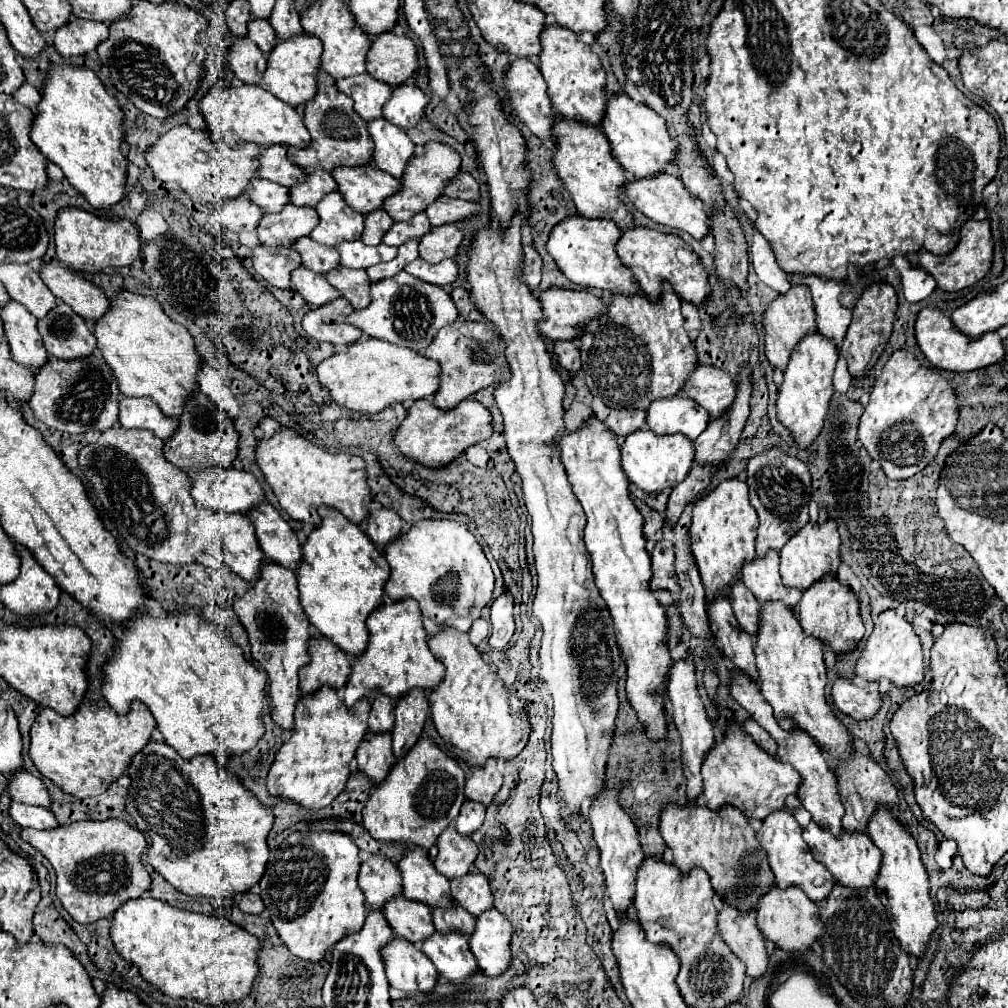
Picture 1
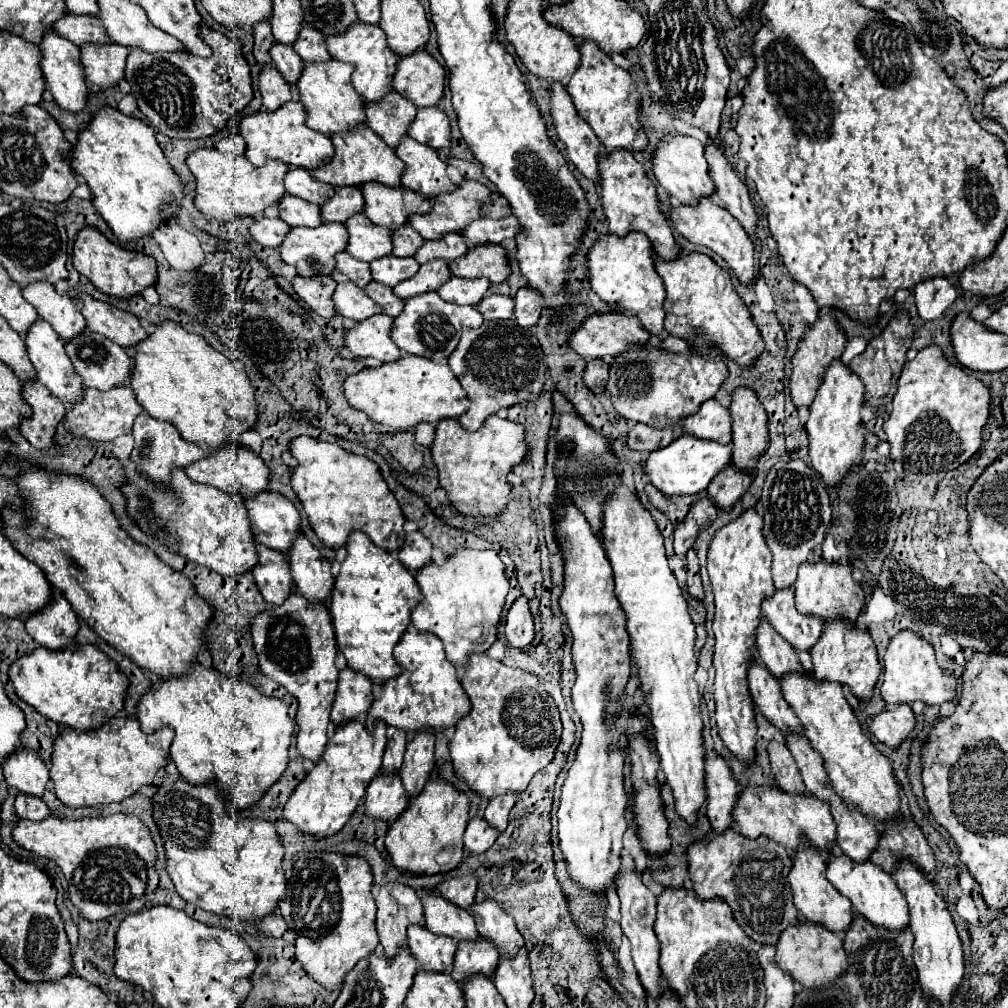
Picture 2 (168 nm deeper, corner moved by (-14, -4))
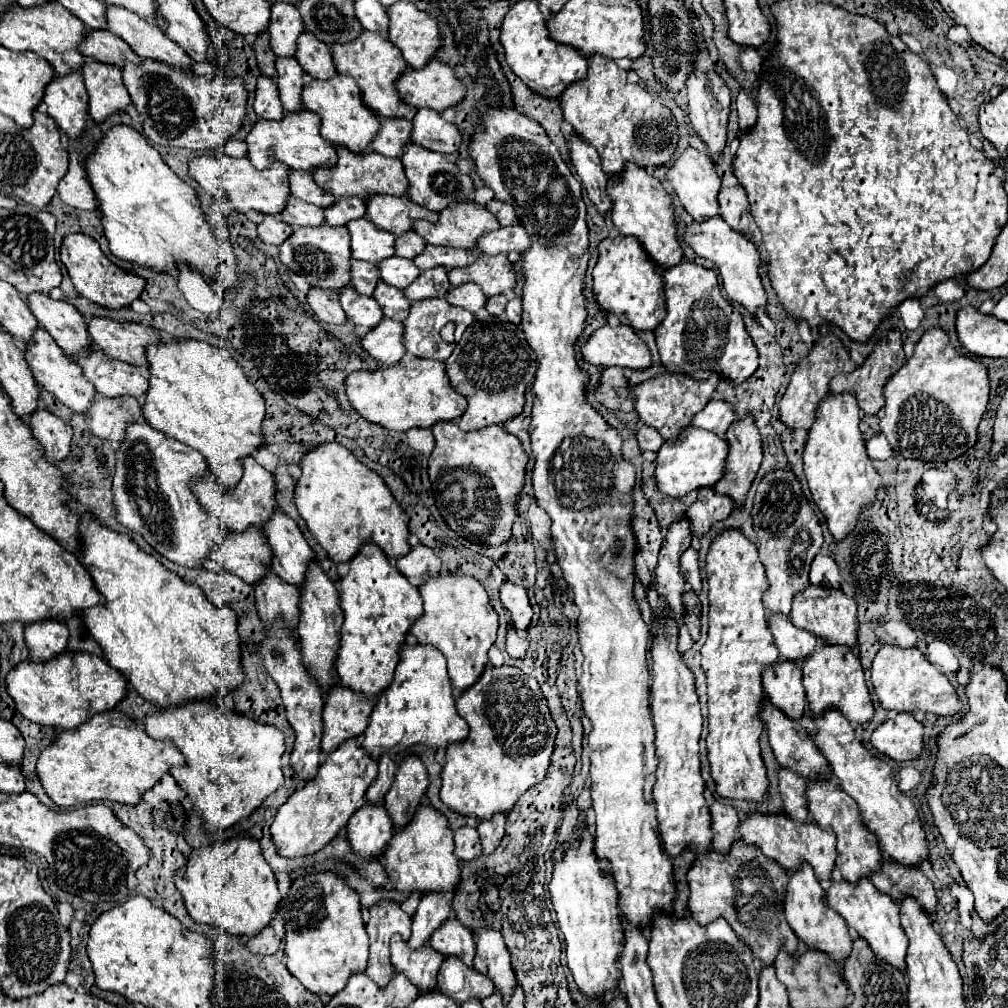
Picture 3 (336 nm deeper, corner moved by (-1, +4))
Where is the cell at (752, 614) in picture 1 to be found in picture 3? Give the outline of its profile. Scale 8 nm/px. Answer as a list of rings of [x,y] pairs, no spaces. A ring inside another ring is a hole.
[[[785,660],[763,672],[767,698],[793,720],[799,720],[805,714],[805,690],[801,678],[801,666]]]

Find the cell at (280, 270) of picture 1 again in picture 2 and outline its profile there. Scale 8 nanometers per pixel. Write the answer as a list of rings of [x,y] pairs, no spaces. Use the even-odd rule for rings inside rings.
[[[294,276],[292,286],[298,298],[320,316],[330,318],[336,314],[332,304],[332,292],[336,288],[336,280],[332,276],[312,276],[312,278]]]

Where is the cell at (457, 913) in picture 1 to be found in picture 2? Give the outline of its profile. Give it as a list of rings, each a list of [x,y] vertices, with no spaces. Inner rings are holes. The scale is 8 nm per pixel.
[[[478,936],[476,940],[460,940],[454,954],[454,970],[452,978],[456,982],[464,980],[470,974],[490,976],[498,962],[498,950],[492,940]]]

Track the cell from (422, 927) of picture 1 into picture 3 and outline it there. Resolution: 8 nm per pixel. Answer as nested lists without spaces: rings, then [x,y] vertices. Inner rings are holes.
[[[399,934],[391,938],[391,964],[395,972],[405,974],[421,994],[437,990],[437,972],[441,962],[443,956],[429,948],[429,944],[421,950],[411,950]]]

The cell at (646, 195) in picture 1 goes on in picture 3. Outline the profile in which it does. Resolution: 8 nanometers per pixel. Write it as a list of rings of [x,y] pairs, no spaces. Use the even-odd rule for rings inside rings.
[[[723,218],[689,224],[687,232],[685,232],[685,240],[699,256],[717,264],[717,270],[723,278],[723,288],[731,300],[745,306],[753,318],[757,318],[759,312],[767,312],[767,308],[765,308],[767,294],[763,290],[759,272],[757,272],[759,270],[759,252],[751,240],[747,240],[743,234],[731,230]]]

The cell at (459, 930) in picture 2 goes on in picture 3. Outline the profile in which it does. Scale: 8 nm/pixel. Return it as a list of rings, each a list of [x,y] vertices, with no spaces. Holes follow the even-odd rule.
[[[447,920],[441,928],[437,928],[429,944],[443,956],[459,956],[463,964],[473,968],[473,956],[475,956],[473,934],[459,920]]]

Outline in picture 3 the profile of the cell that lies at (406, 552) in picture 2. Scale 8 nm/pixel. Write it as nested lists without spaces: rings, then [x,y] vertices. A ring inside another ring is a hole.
[[[415,546],[409,554],[397,560],[397,570],[413,584],[421,584],[427,576],[443,574],[441,558],[427,546]]]

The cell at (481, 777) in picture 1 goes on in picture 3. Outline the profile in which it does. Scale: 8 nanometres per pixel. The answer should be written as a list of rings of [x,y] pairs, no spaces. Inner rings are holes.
[[[493,816],[491,820],[485,820],[479,824],[479,836],[481,836],[481,846],[483,846],[483,854],[493,854],[495,848],[499,846],[499,842],[505,836],[505,816]]]

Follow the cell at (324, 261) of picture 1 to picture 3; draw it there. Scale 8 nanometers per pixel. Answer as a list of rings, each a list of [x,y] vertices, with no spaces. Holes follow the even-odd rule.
[[[363,260],[351,262],[351,276],[353,276],[353,288],[365,296],[373,296],[375,284],[379,284],[379,268],[375,264],[367,264]]]

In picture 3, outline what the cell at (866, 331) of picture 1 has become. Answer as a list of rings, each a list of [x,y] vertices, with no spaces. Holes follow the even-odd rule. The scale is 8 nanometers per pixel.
[[[897,330],[889,332],[889,336],[885,340],[881,340],[875,350],[871,352],[871,356],[863,362],[863,366],[859,366],[855,372],[847,374],[847,376],[835,376],[831,382],[831,392],[833,394],[843,394],[843,392],[851,392],[857,398],[859,408],[865,414],[877,414],[883,406],[885,406],[885,396],[883,396],[883,388],[887,384],[887,380],[905,364],[905,352],[903,352],[903,340],[901,334]]]

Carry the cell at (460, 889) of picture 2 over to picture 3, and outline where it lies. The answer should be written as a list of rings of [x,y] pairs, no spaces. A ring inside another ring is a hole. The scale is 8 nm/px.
[[[431,892],[421,898],[419,908],[413,916],[413,932],[409,938],[409,946],[413,950],[423,948],[429,942],[431,932],[435,932],[435,928],[439,928],[439,924],[443,924],[449,918],[451,900],[453,894],[437,894],[437,892]]]

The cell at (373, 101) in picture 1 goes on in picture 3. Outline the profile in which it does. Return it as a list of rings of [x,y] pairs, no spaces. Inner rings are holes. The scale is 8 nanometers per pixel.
[[[379,118],[381,130],[373,140],[373,150],[389,158],[403,156],[403,144],[411,142],[411,122],[397,118]]]

